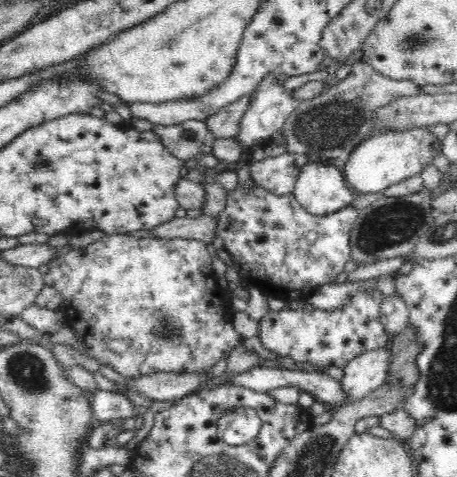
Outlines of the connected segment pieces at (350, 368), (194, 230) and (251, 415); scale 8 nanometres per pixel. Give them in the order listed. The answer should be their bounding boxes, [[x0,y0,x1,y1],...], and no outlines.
[[340,346,392,402],[151,213,218,243],[216,407,262,446]]

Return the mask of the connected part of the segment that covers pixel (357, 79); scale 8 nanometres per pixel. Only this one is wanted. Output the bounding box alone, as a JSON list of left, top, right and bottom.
[281,60,420,170]

